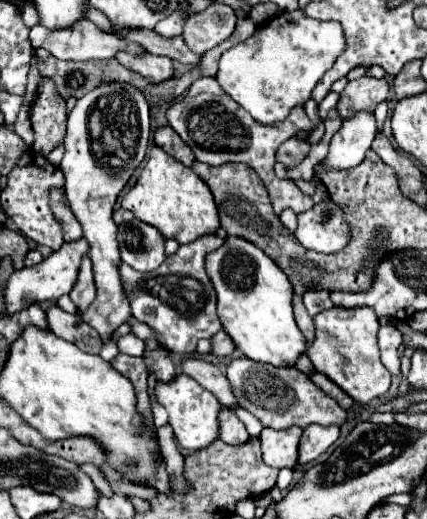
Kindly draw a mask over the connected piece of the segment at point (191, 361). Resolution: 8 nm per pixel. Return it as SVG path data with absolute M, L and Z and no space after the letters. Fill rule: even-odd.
M186 358L182 362L180 370L184 374L192 376L208 392L212 392L220 400L222 406L228 406L228 408L238 408L240 406L234 392L232 392L232 386L230 386L228 378L214 364L208 364L208 362L198 360L198 358Z

